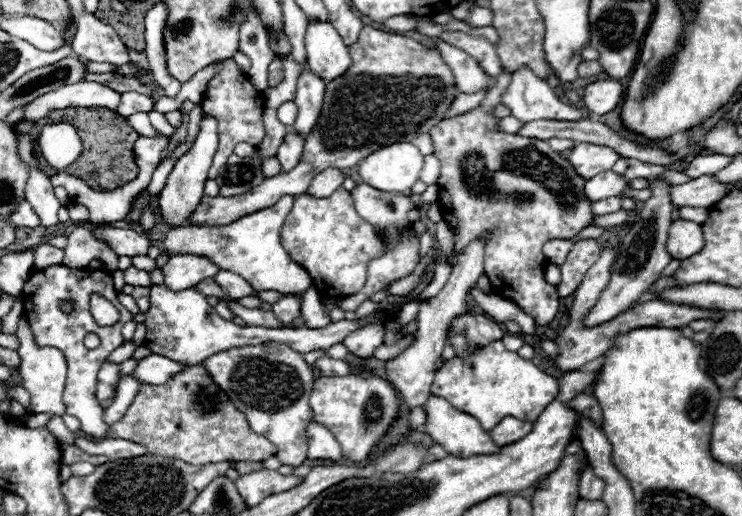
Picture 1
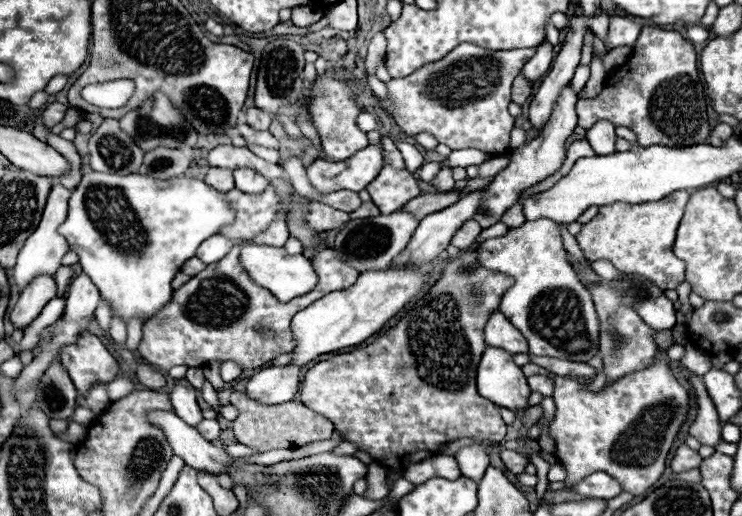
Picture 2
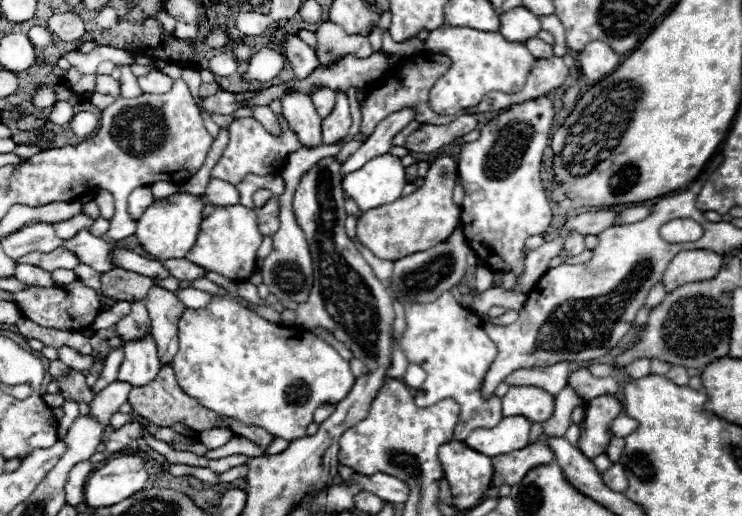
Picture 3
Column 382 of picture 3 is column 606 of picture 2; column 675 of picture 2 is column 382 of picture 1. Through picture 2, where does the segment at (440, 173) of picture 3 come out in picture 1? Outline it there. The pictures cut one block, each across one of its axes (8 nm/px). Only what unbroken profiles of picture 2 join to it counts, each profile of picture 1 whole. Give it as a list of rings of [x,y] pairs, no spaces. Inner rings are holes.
[[[358,184],[350,194],[354,198],[354,206],[356,206],[358,214],[376,228],[376,232],[386,240],[388,250],[384,256],[368,262],[368,280],[366,280],[362,292],[358,292],[353,297],[347,296],[340,299],[338,308],[342,308],[344,312],[355,311],[364,300],[368,300],[372,294],[386,288],[390,282],[410,276],[414,272],[416,264],[420,262],[420,240],[416,238],[416,234],[412,230],[412,222],[408,220],[408,210],[414,208],[414,202],[410,198],[400,196],[400,194],[374,192],[374,188],[370,188],[368,184]]]

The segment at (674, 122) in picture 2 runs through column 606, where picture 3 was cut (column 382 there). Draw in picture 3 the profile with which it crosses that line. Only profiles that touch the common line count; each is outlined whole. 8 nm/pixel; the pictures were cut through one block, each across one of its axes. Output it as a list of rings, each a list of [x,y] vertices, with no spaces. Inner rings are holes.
[[[420,52],[414,56],[404,56],[394,68],[390,68],[378,82],[370,84],[370,88],[366,88],[364,100],[360,102],[362,108],[362,126],[360,132],[370,136],[370,132],[374,132],[374,128],[390,114],[402,110],[402,108],[414,108],[416,110],[416,120],[418,122],[426,122],[426,124],[448,124],[452,120],[456,120],[460,114],[454,116],[442,116],[436,114],[430,104],[428,104],[428,94],[430,88],[436,84],[436,80],[440,76],[446,74],[450,66],[450,58],[442,56],[442,54],[430,54],[430,52]]]

